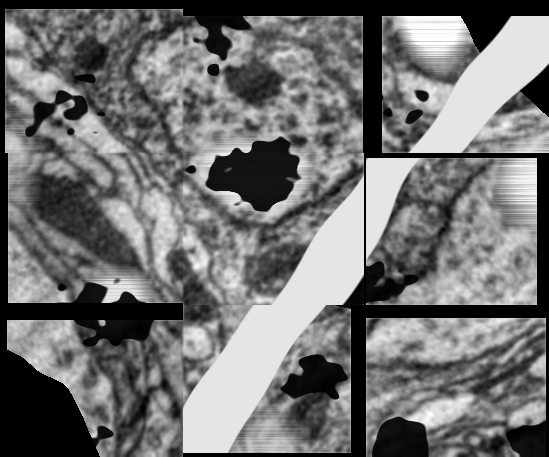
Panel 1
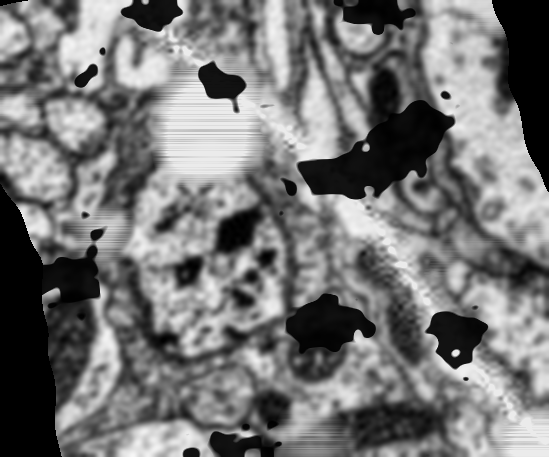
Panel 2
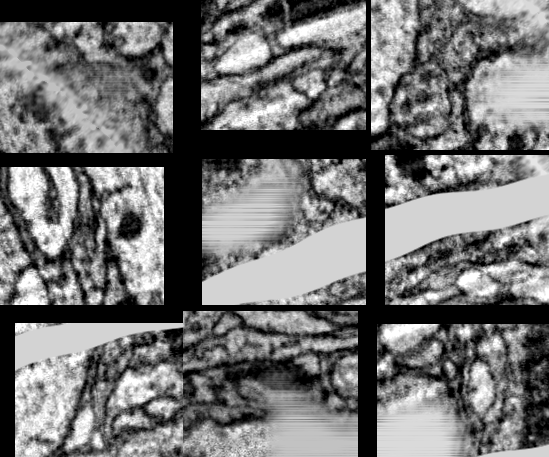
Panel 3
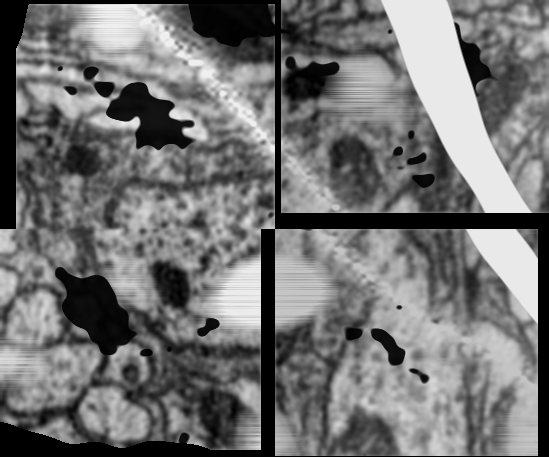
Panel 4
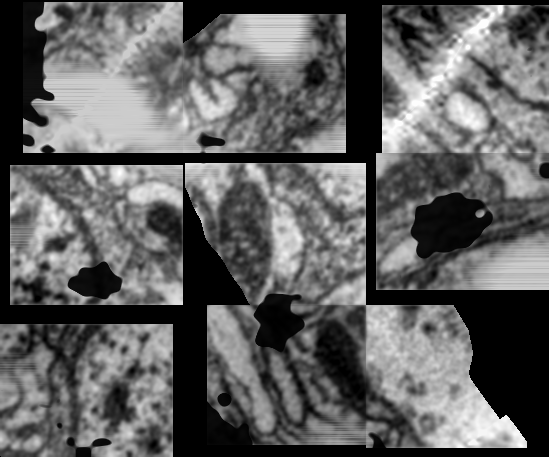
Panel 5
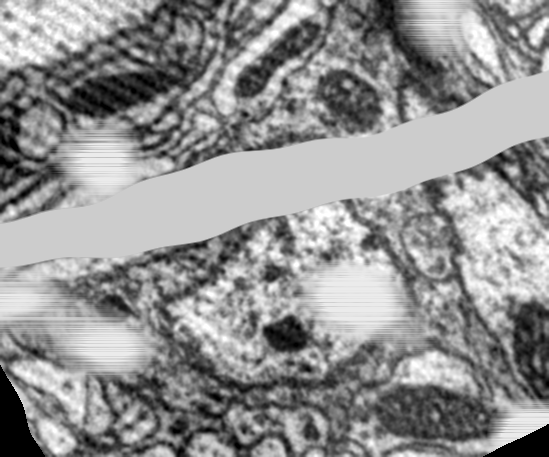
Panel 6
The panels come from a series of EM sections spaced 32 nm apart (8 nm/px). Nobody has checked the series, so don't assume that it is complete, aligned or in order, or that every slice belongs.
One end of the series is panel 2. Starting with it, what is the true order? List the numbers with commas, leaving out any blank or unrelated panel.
2, 3, 5, 6, 4, 1

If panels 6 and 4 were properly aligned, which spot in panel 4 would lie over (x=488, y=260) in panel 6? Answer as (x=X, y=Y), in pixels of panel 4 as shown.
(x=374, y=368)

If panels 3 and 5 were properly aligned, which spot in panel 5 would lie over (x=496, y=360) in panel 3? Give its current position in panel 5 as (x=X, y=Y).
(x=381, y=251)

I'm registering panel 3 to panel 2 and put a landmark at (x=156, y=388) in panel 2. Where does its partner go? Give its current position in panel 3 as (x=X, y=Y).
(x=446, y=45)

